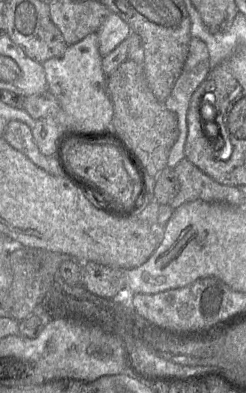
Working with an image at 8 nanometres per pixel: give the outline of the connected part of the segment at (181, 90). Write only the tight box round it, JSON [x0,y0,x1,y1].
[164,37,211,168]

